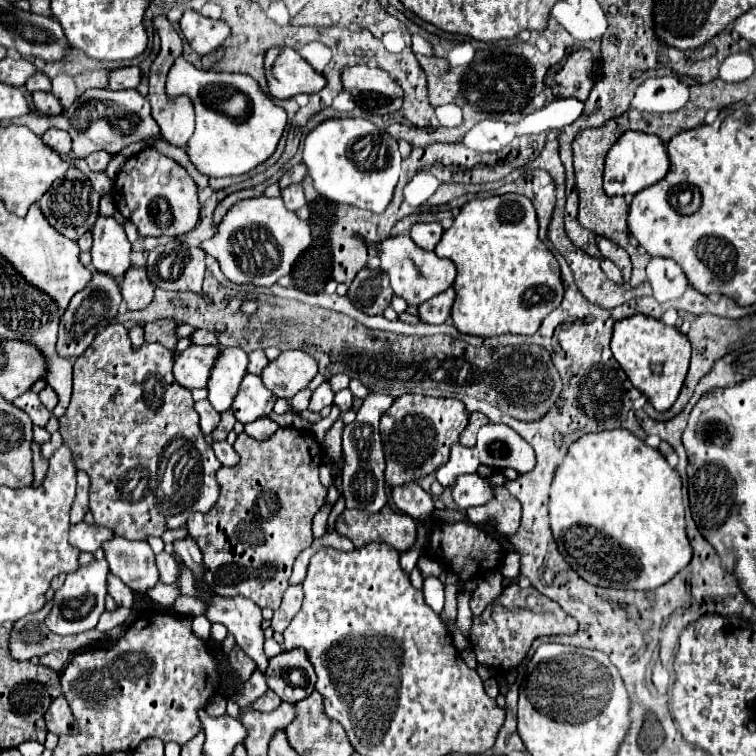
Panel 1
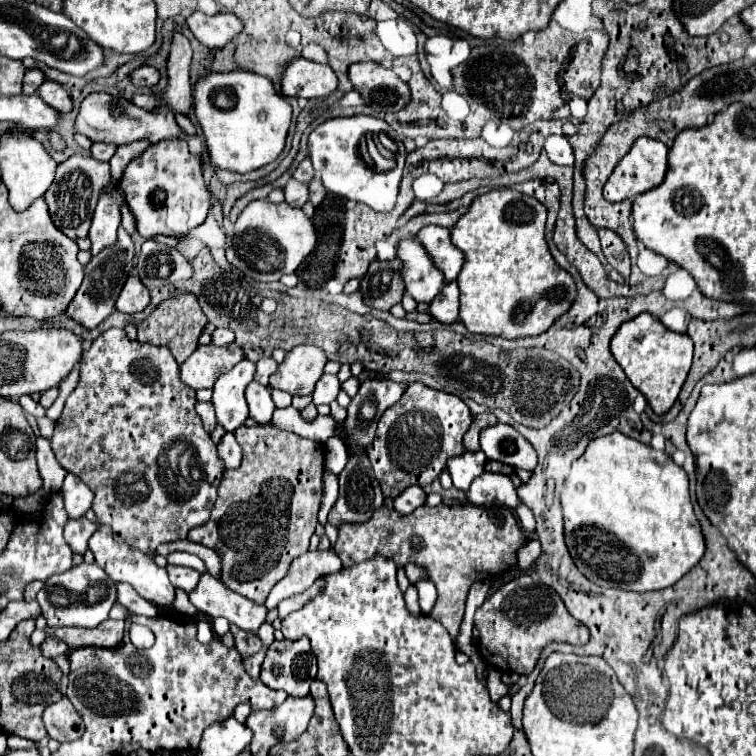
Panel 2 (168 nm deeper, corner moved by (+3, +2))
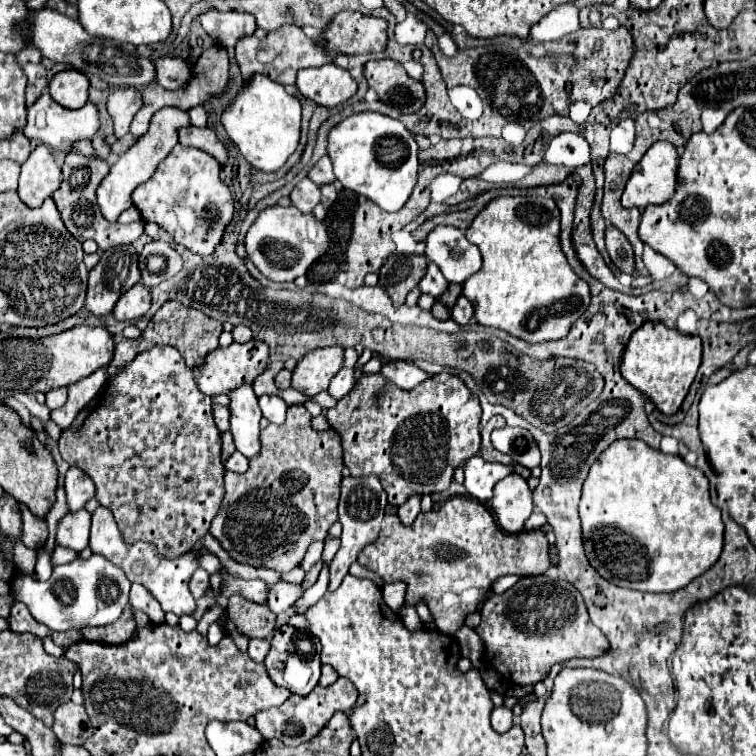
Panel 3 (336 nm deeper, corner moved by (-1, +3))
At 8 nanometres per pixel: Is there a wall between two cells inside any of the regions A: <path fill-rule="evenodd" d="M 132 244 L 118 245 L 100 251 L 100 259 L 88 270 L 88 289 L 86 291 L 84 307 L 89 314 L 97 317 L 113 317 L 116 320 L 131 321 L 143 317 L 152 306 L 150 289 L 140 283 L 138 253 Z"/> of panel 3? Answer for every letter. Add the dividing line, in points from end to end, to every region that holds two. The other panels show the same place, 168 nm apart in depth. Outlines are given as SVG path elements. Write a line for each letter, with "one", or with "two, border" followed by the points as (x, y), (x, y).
A: two, border (139, 283), (133, 284), (119, 298), (112, 309), (111, 315)

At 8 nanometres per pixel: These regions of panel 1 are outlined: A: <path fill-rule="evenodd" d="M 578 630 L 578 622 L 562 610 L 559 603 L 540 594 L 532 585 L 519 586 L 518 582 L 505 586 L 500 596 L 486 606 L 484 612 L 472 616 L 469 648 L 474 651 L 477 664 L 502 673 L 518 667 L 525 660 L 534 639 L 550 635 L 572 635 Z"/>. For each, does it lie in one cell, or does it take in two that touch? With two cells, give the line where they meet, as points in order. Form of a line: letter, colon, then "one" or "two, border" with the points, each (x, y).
A: one

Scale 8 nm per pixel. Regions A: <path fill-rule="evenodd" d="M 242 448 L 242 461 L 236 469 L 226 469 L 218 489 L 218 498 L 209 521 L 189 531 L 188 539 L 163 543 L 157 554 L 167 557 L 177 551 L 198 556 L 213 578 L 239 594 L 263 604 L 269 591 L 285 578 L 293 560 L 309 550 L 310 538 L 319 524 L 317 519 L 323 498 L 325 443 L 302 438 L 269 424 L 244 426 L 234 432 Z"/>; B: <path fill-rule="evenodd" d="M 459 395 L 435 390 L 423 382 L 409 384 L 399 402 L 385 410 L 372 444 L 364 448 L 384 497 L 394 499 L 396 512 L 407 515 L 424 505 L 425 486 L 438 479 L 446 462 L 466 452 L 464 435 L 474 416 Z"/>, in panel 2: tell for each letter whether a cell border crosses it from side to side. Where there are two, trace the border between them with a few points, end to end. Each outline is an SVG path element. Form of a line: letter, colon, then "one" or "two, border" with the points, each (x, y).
A: two, border (188, 539), (207, 545), (218, 555), (221, 560), (220, 579)
B: two, border (422, 487), (415, 484), (409, 485), (394, 499)

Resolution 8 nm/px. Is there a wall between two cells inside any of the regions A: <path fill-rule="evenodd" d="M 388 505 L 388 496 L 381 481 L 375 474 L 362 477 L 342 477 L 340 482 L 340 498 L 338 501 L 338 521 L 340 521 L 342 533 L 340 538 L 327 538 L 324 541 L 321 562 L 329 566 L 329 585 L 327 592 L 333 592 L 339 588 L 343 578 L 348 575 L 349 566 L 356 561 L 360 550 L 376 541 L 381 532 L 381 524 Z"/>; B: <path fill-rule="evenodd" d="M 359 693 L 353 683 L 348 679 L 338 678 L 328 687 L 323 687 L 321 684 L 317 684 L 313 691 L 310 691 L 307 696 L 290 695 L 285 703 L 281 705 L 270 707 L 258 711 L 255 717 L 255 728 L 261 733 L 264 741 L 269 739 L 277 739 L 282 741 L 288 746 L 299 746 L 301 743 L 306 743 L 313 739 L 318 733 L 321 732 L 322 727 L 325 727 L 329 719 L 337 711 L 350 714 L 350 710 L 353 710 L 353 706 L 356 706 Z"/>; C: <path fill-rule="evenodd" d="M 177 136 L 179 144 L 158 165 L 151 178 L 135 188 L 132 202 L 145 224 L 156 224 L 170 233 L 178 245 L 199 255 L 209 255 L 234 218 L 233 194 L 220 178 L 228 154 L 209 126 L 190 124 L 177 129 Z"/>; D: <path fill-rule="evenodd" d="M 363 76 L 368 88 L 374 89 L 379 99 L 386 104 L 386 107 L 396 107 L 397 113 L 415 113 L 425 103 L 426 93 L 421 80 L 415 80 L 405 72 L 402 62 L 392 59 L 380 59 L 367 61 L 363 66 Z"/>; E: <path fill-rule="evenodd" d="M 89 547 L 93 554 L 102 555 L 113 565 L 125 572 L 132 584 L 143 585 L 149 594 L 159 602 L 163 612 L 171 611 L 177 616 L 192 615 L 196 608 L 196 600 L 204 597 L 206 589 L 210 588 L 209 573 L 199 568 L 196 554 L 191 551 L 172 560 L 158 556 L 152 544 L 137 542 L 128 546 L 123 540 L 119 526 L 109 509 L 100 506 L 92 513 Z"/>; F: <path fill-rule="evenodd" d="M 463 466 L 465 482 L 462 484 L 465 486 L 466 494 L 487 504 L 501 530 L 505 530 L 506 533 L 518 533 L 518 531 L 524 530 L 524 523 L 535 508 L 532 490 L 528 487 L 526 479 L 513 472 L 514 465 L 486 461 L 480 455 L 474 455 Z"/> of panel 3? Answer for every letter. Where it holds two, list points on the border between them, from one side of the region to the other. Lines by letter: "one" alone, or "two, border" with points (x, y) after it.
A: two, border (340, 538), (340, 544), (327, 565)
B: one
C: two, border (179, 144), (200, 148), (208, 152), (222, 165)
D: one
E: two, border (198, 567), (188, 578), (187, 583), (188, 590), (195, 600)
F: two, border (513, 473), (504, 476), (492, 487), (492, 494), (487, 503)

